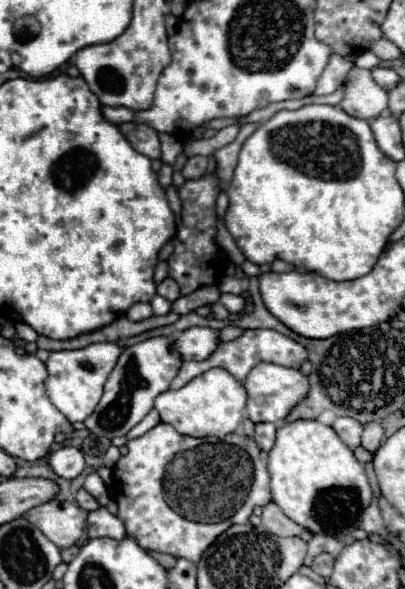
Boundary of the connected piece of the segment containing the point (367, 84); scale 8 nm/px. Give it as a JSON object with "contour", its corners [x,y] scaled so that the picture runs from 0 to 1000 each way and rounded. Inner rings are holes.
{"contour":[[[872,112],[852,136],[857,160],[842,170],[842,183],[891,204],[921,204],[956,187],[956,156],[926,143],[911,119]]]}

